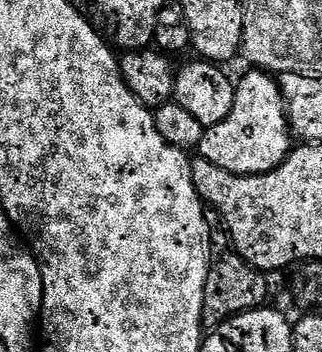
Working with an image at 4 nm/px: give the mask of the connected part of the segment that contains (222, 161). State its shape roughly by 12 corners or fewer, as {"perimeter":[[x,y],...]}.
{"perimeter":[[269,72],[237,78],[228,119],[197,156],[241,177],[280,167],[292,148]]}

